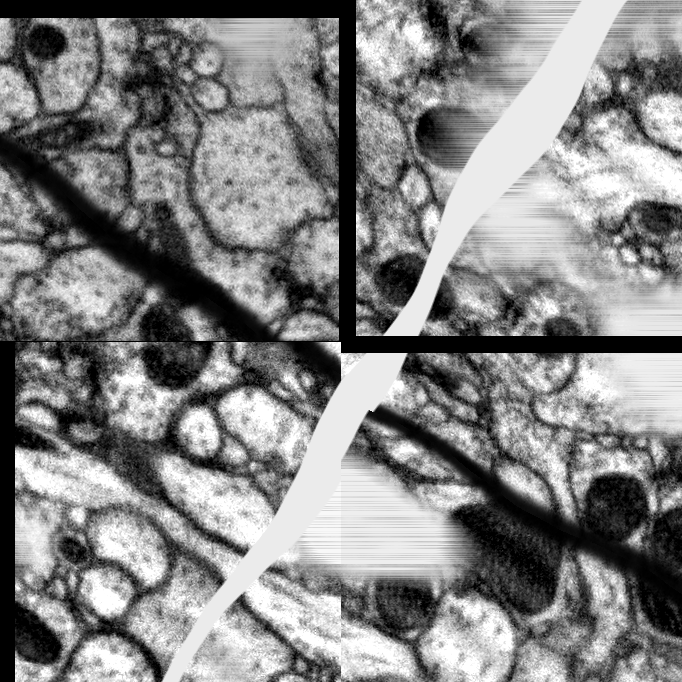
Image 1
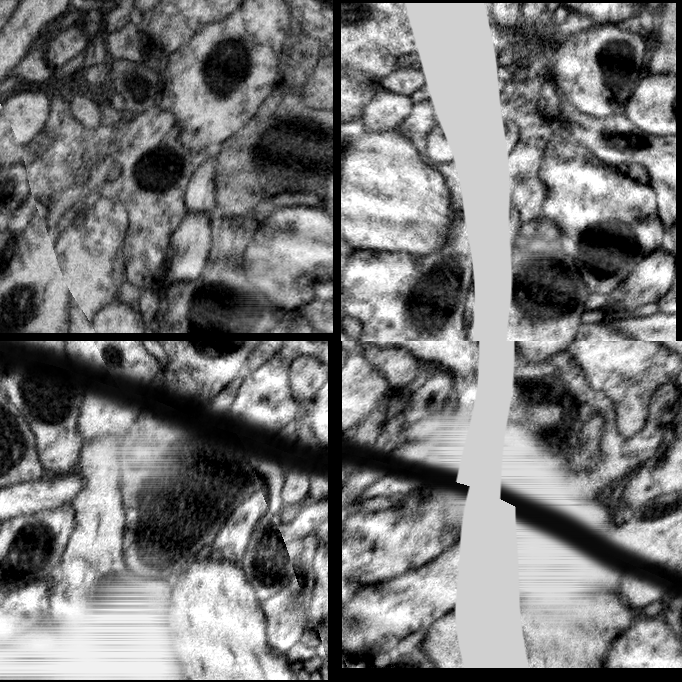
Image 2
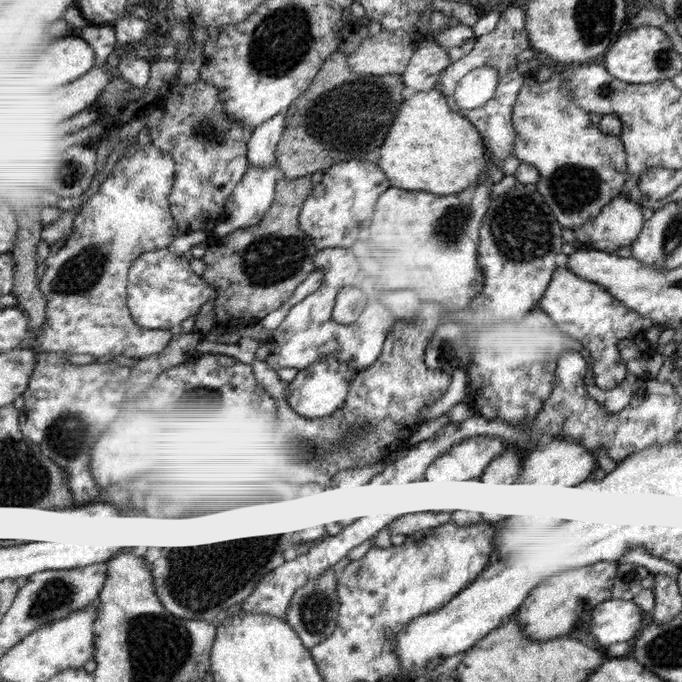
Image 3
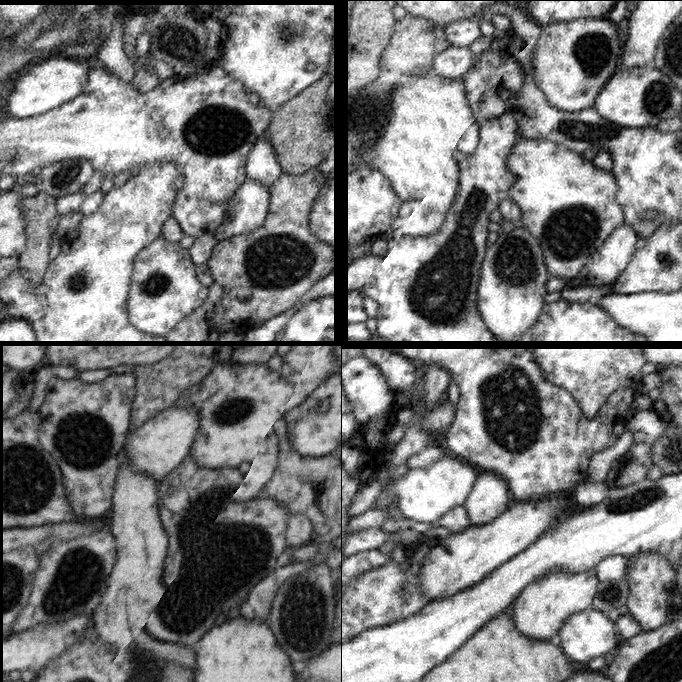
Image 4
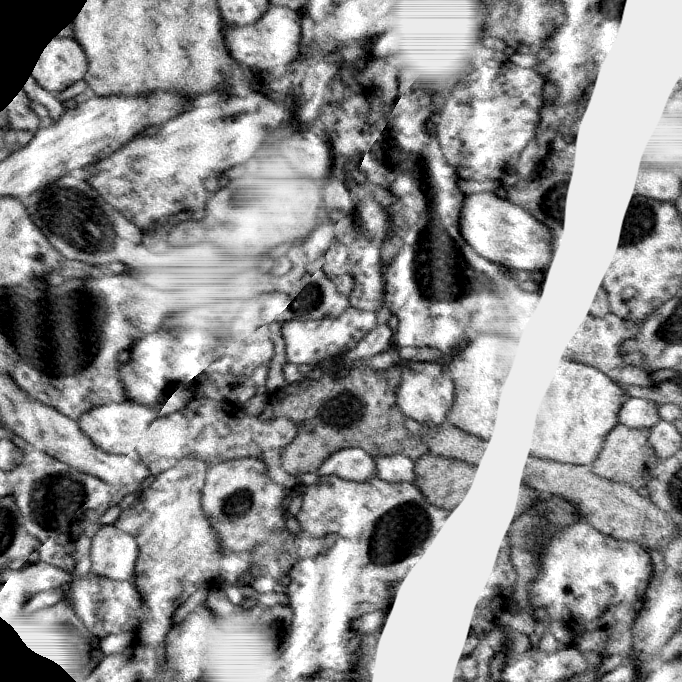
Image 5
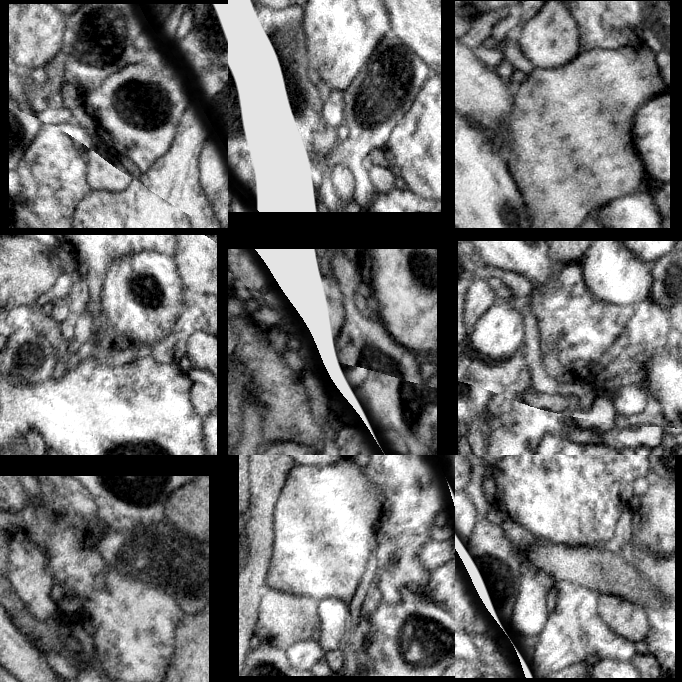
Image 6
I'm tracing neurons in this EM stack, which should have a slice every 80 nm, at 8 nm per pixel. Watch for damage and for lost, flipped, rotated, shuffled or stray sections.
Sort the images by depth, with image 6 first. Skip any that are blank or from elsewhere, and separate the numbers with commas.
6, 5, 1, 4, 2, 3

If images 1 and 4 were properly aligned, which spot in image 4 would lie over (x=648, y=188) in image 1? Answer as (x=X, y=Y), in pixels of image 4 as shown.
(x=69, y=145)

